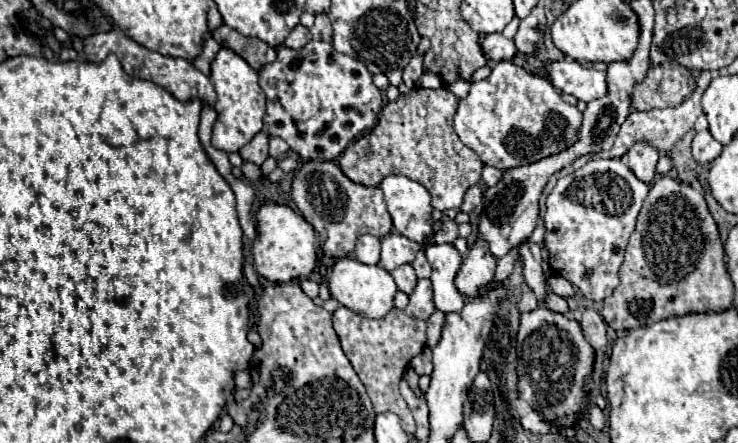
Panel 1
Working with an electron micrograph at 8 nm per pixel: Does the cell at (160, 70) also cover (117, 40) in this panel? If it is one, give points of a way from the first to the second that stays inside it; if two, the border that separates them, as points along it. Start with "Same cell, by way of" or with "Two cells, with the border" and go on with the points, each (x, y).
Same cell, by way of (148, 63)

